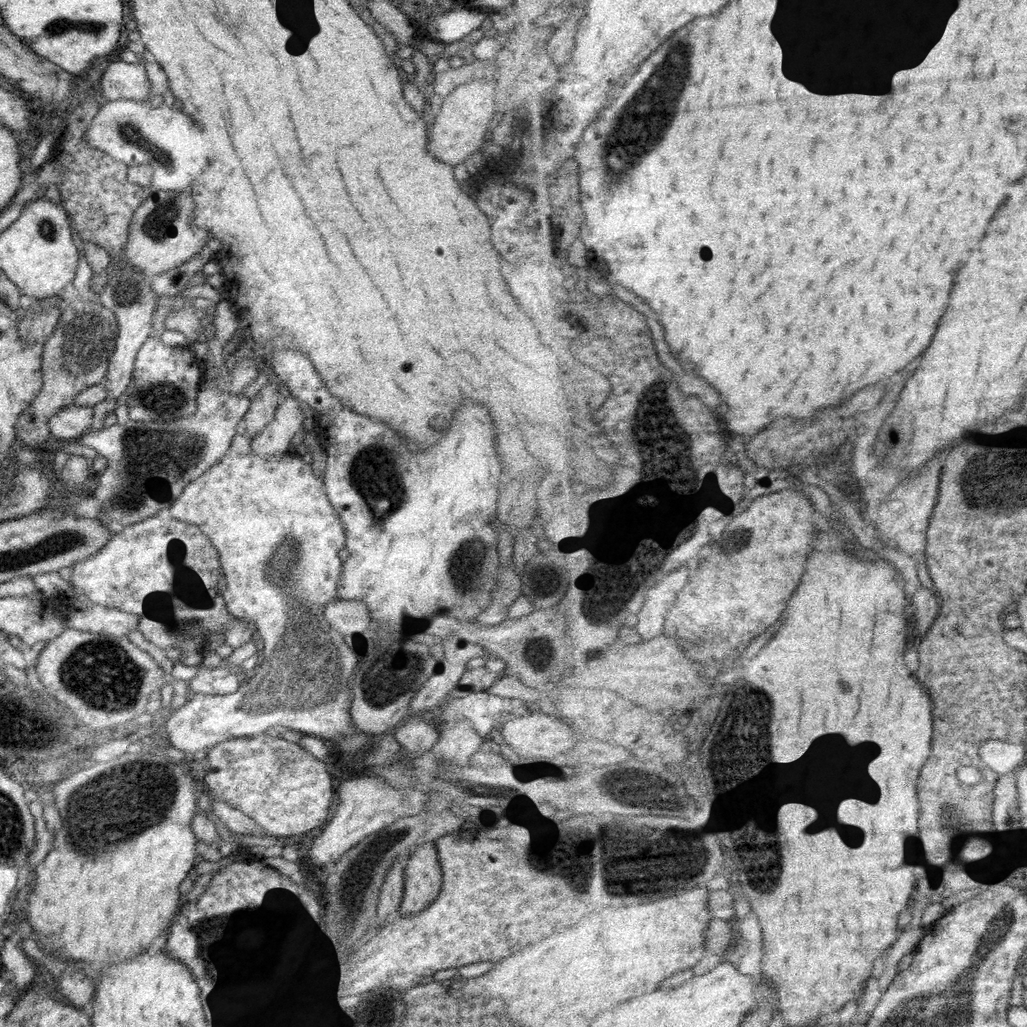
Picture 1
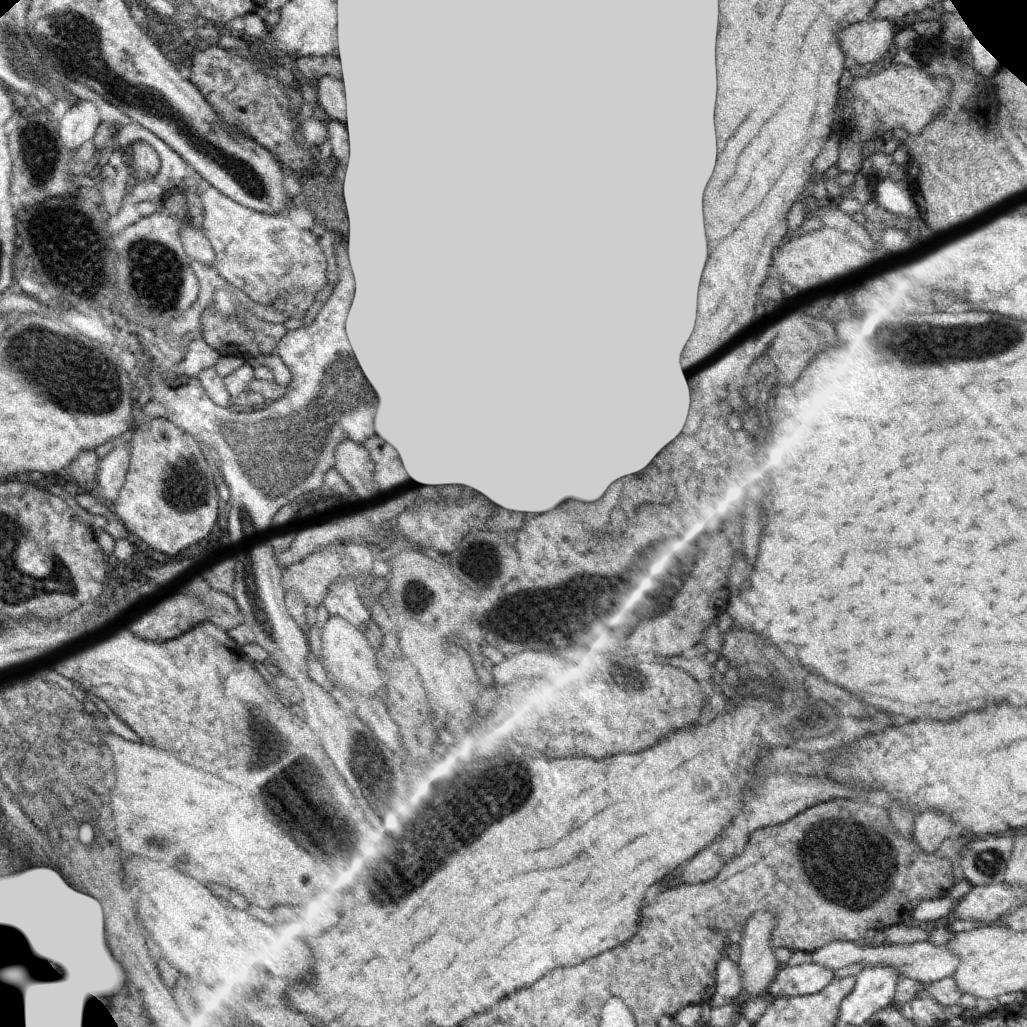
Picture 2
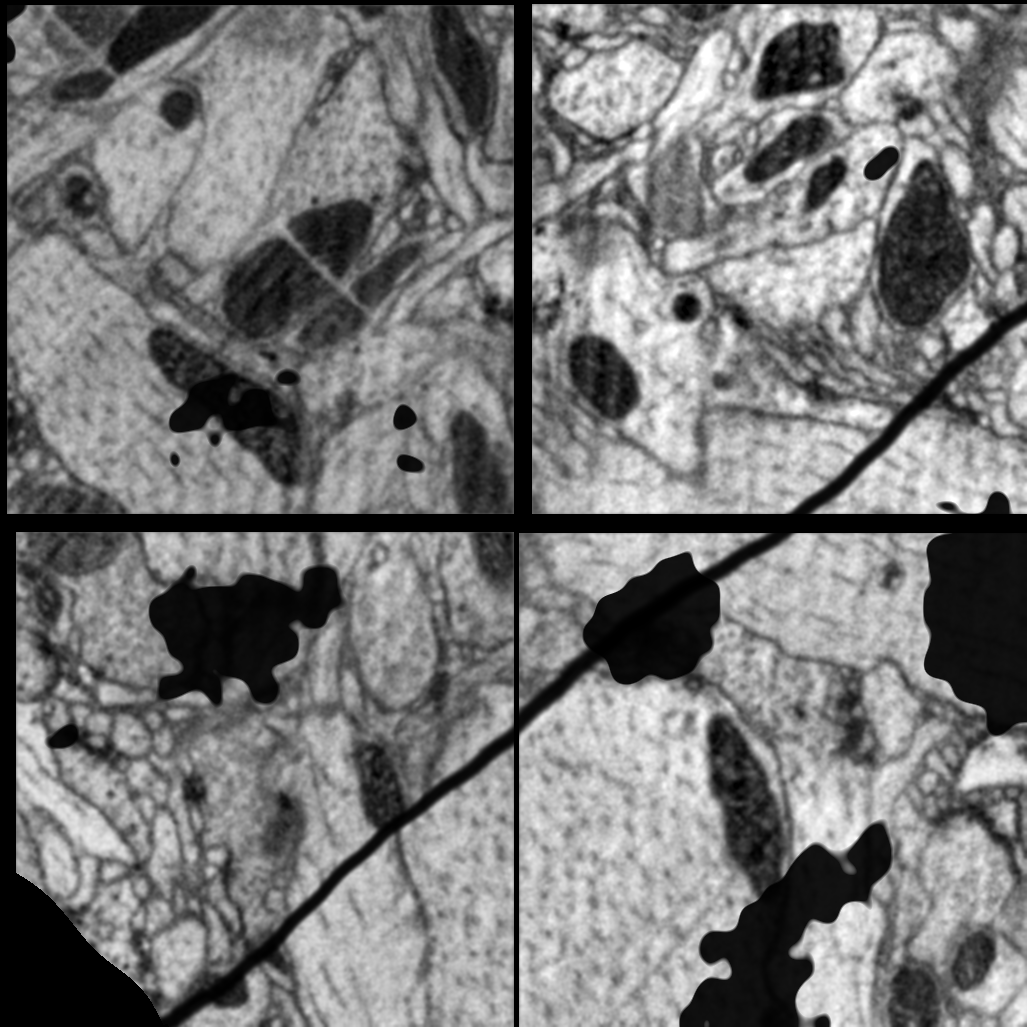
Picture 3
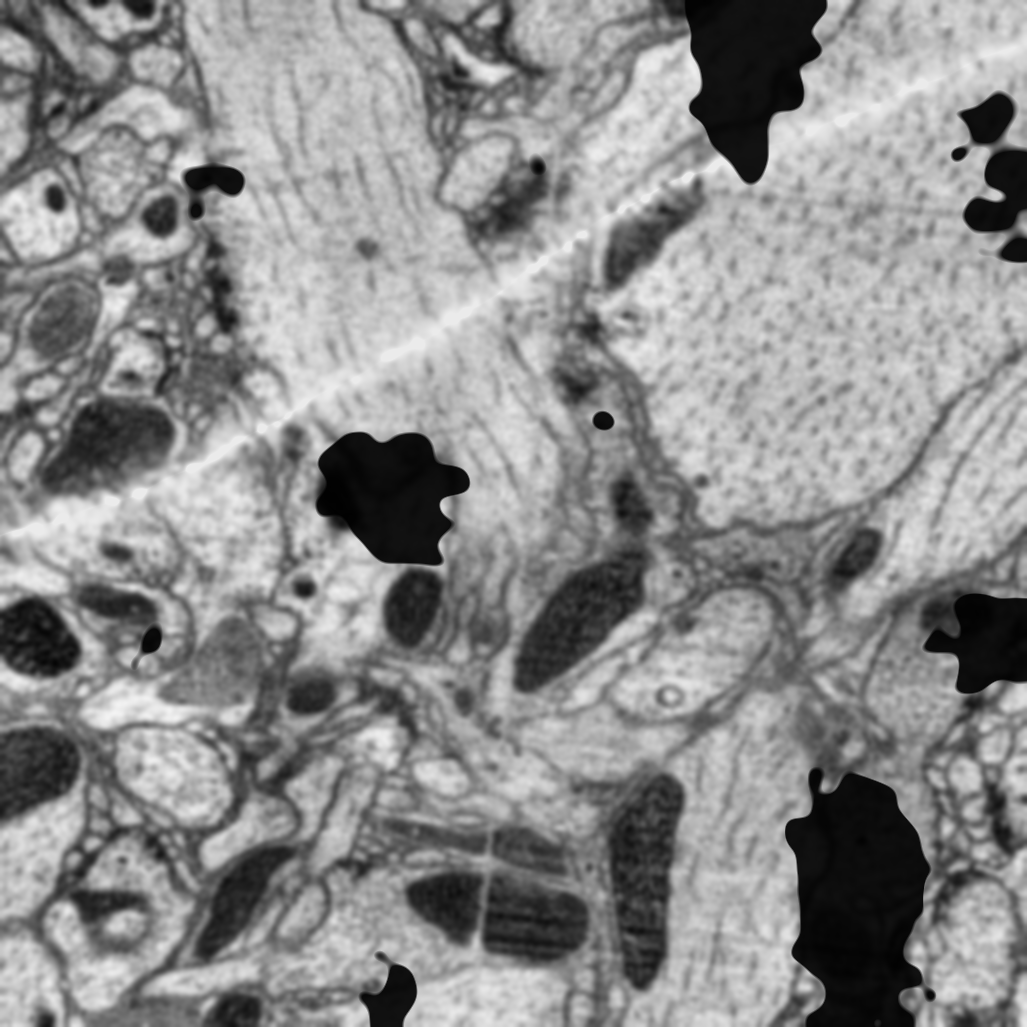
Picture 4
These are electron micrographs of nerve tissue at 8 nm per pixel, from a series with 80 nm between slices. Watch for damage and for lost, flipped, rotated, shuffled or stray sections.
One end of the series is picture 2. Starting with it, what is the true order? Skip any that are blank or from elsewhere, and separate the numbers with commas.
2, 1, 4, 3

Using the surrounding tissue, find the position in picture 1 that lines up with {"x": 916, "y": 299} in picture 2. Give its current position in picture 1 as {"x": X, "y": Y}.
{"x": 609, "y": 94}

